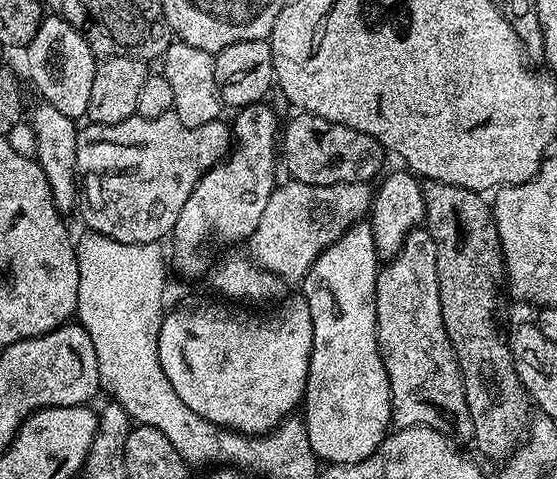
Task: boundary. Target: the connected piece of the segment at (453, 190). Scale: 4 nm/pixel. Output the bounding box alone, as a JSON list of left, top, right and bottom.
[422,182,531,461]

